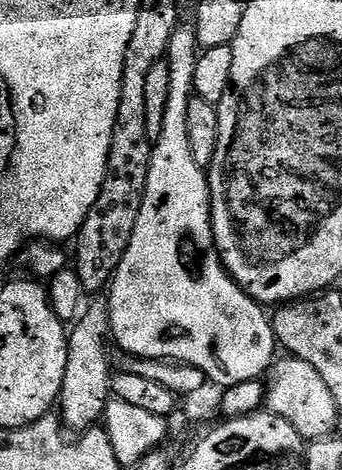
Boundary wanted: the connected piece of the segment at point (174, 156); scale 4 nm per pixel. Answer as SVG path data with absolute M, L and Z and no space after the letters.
M179 23L177 30L172 34L172 42L166 51L166 61L168 70L172 74L172 83L168 89L168 107L164 110L164 130L160 138L153 141L150 150L150 169L148 170L148 182L144 190L144 198L140 206L140 218L136 218L136 230L132 230L132 242L128 242L128 250L120 262L118 269L114 271L114 278L108 285L108 307L110 310L110 331L112 333L113 343L121 351L139 356L140 358L150 358L152 360L168 360L176 364L187 364L196 366L206 375L207 381L211 385L219 384L219 389L225 390L243 384L249 380L257 380L265 377L271 371L275 363L274 348L276 341L274 338L274 325L267 309L258 301L250 297L245 290L236 283L226 272L226 267L222 265L222 260L218 256L218 247L214 244L214 231L210 221L210 182L207 173L192 159L192 150L188 143L188 102L194 96L194 75L196 74L196 62L200 55L198 39L193 23Z

